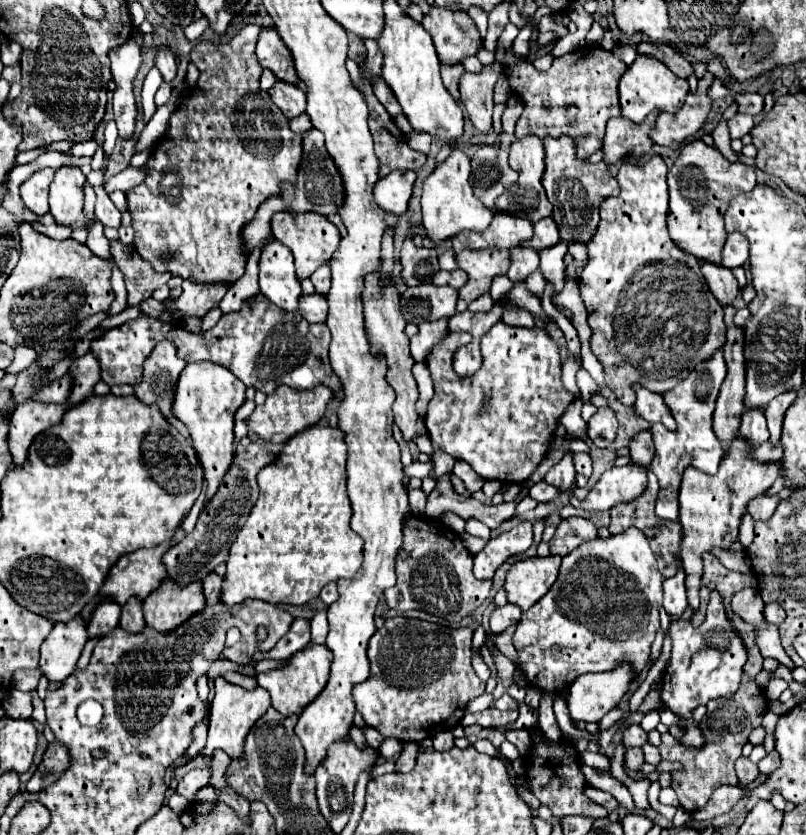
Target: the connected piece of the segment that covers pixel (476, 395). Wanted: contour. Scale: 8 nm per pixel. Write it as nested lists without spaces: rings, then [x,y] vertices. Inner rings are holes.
[[[497,322],[481,338],[481,368],[475,376],[461,378],[453,370],[453,354],[467,342],[471,342],[469,334],[449,332],[441,342],[433,346],[427,356],[427,366],[435,382],[435,394],[425,414],[425,426],[431,434],[433,448],[451,454],[455,460],[467,462],[483,480],[521,484],[543,462],[549,450],[549,442],[553,440],[555,430],[559,426],[559,418],[575,400],[575,394],[571,394],[561,382],[559,344],[543,328],[533,326],[529,330],[523,330],[517,326],[507,326],[505,322]]]

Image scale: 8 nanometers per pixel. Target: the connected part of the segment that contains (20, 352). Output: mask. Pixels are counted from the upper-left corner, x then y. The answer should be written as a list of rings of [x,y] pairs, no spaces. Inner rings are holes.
[[[17,346],[15,348],[14,360],[12,364],[5,370],[7,374],[19,374],[23,370],[27,370],[35,360],[35,350],[29,346]]]

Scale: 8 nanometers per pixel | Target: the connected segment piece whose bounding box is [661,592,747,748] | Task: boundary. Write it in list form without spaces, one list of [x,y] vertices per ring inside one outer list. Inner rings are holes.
[[[719,592],[711,594],[711,602],[707,608],[707,618],[699,628],[693,628],[691,622],[679,618],[671,622],[671,660],[667,666],[667,672],[663,676],[663,690],[661,700],[665,708],[669,708],[673,714],[677,714],[679,726],[683,728],[683,736],[679,742],[689,748],[703,746],[705,738],[699,728],[699,722],[693,720],[693,710],[697,706],[705,706],[713,698],[721,698],[723,694],[735,694],[741,682],[743,664],[747,660],[747,650],[743,646],[743,640],[737,636],[737,632],[731,628],[731,622],[725,616],[723,600]]]

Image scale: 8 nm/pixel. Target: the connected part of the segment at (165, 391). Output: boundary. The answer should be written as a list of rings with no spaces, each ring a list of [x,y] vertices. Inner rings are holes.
[[[159,342],[153,354],[145,360],[143,382],[135,386],[135,396],[149,406],[157,406],[161,414],[171,416],[173,394],[185,364],[187,362],[177,358],[177,348],[173,342]]]

